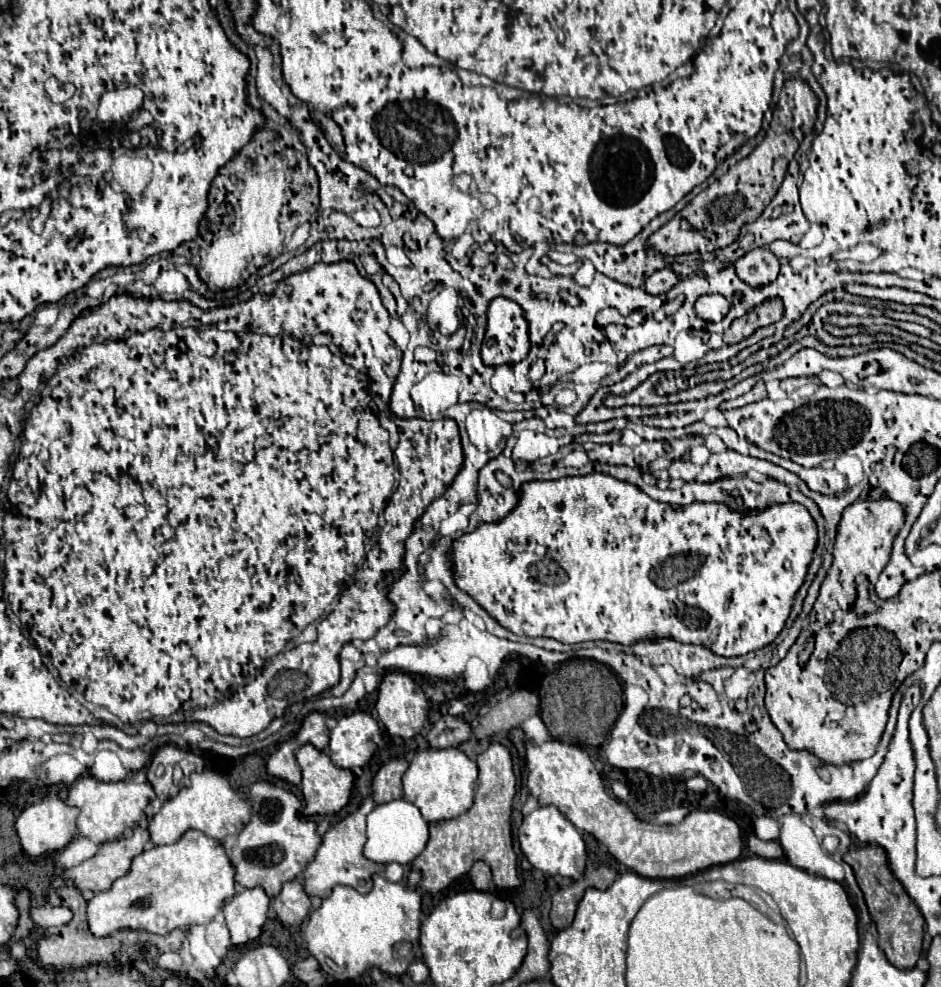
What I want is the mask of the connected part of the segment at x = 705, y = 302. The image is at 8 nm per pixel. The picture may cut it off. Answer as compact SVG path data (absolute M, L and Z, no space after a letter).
M720 294L700 296L696 300L696 314L706 322L720 322L728 314L728 310L730 310L730 302Z

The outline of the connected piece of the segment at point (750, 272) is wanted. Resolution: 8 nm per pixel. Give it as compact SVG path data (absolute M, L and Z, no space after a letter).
M766 248L750 250L736 262L738 278L752 288L760 288L774 282L778 270L780 270L780 260Z

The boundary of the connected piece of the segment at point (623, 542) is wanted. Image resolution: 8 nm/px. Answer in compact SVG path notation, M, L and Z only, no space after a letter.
M586 474L586 476L572 476L560 478L550 482L528 482L522 486L520 502L504 522L496 522L496 526L478 526L474 532L464 534L452 546L452 562L456 562L456 584L468 592L492 618L496 618L504 628L512 630L514 634L526 636L546 636L554 638L562 644L576 644L584 640L608 640L618 644L636 644L642 640L660 640L672 638L682 644L704 644L712 652L720 656L742 656L756 648L770 644L778 632L784 628L786 618L790 614L794 594L804 582L806 568L812 560L812 552L816 548L816 524L808 510L800 504L780 504L770 506L764 512L748 512L738 514L728 510L724 504L704 504L694 502L688 506L670 506L652 500L640 488L620 482L608 474Z

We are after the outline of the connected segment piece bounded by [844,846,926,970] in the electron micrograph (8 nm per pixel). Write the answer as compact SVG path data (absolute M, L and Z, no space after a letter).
M862 846L852 848L844 854L844 862L852 866L856 882L860 890L864 892L870 916L876 924L878 932L878 944L884 950L888 962L896 968L914 968L920 950L922 950L922 936L924 936L924 916L920 914L918 906L912 902L904 886L896 880L896 876L890 872L886 850L882 846Z

